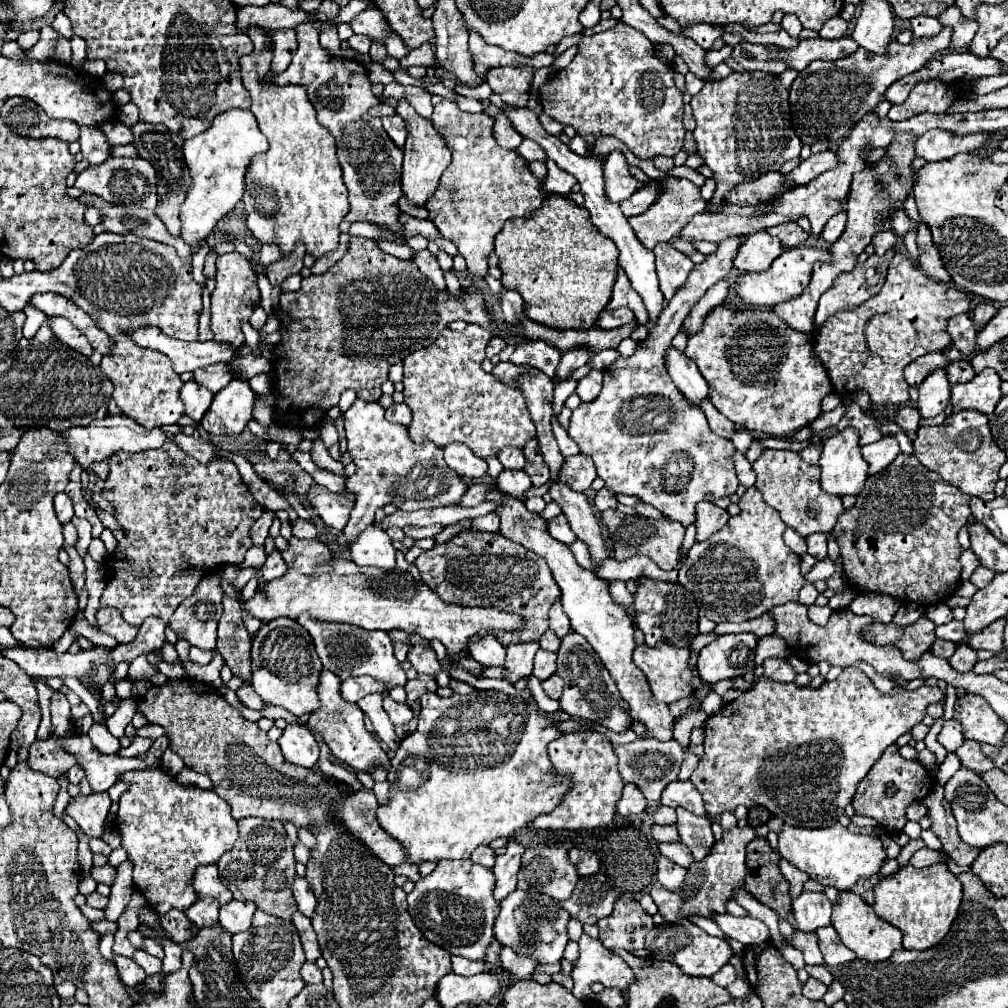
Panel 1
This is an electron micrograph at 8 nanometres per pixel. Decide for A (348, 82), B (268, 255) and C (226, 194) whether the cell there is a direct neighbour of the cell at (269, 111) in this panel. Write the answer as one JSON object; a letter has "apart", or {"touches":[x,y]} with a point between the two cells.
{"A":{"touches":[324,127]},"B":{"touches":[276,245]},"C":{"touches":[255,155]}}

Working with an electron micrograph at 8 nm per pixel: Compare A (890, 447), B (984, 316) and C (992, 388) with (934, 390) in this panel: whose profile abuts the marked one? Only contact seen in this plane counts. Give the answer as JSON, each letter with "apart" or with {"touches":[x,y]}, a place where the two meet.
{"A":"apart","B":"apart","C":{"touches":[950,393]}}

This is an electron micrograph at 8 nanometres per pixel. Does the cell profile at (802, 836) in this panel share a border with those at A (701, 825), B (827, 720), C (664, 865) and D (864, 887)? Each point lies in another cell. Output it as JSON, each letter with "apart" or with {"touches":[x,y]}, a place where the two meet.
{"A":"apart","B":{"touches":[810,828]},"C":"apart","D":{"touches":[862,877]}}

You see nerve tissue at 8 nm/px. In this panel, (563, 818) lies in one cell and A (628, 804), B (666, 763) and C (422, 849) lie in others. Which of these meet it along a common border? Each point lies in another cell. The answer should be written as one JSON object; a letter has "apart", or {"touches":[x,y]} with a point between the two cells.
{"A":{"touches":[619,799]},"B":{"touches":[617,765]},"C":{"touches":[558,775]}}

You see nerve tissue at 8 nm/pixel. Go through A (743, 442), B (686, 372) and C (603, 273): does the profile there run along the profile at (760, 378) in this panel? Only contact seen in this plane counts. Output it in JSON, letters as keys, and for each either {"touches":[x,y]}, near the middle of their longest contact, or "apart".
{"A":{"touches":[744,428]},"B":{"touches":[699,372]},"C":"apart"}

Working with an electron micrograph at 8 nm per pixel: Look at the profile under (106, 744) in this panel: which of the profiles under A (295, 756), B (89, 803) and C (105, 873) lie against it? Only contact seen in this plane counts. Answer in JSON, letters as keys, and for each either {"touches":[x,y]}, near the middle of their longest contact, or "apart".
{"A":"apart","B":"apart","C":"apart"}

